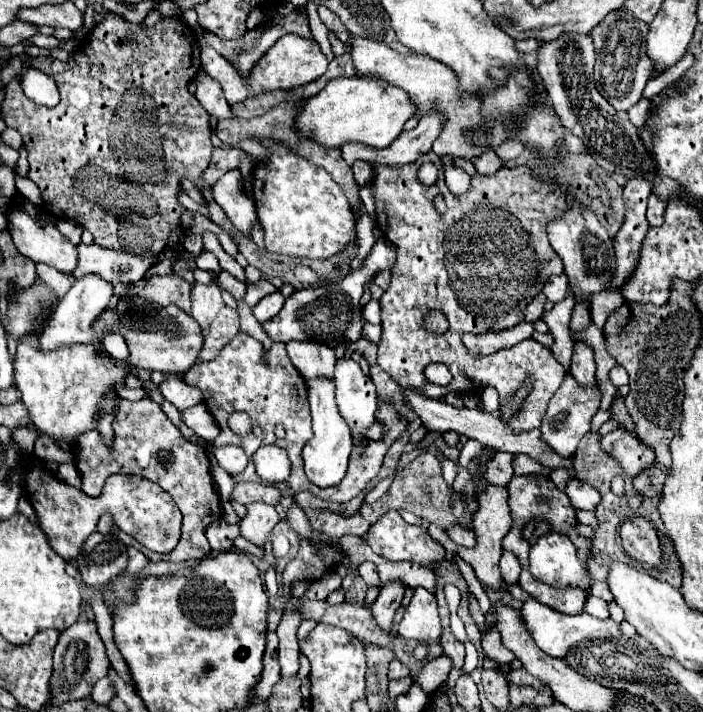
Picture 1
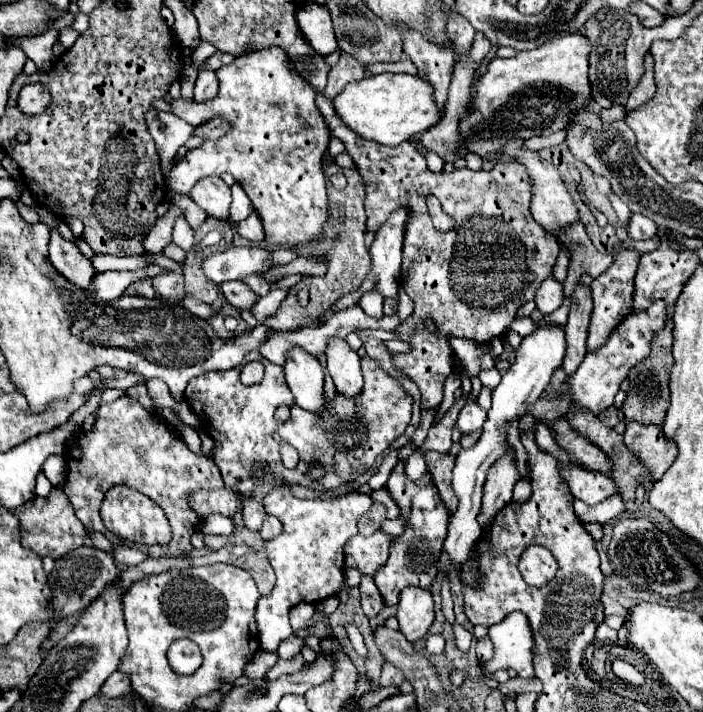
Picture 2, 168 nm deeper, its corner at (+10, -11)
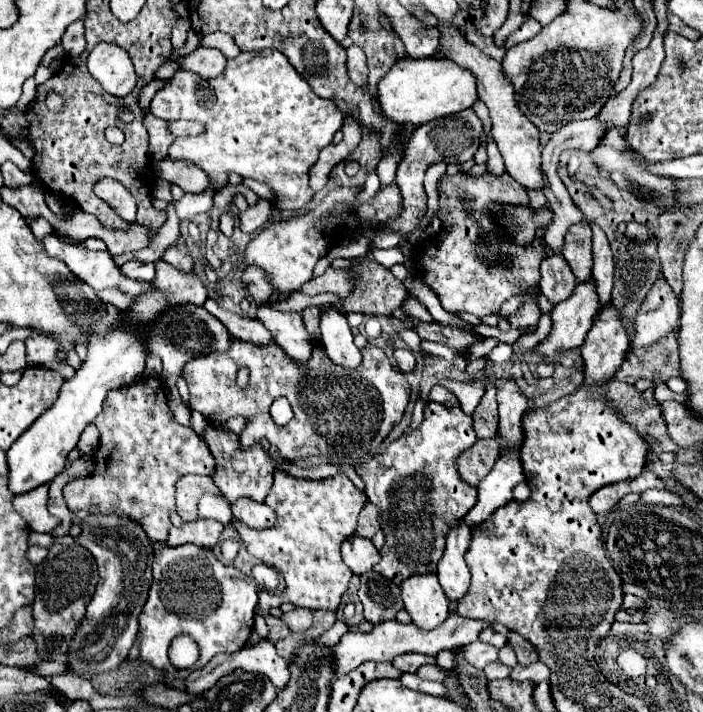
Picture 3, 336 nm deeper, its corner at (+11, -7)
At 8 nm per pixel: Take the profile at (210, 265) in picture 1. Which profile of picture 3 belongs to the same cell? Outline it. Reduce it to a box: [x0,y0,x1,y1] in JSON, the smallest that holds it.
[203,298,274,346]

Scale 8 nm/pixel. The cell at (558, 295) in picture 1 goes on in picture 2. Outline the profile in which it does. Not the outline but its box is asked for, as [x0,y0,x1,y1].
[535,276,563,314]

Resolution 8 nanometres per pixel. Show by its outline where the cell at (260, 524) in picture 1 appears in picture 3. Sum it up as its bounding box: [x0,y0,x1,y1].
[206,426,274,502]

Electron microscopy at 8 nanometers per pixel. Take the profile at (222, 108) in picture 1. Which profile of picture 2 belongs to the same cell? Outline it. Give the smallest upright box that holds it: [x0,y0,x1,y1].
[195,70,219,102]

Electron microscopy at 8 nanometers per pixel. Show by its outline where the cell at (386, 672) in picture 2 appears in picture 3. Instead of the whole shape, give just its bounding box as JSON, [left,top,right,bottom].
[392,654,436,672]

